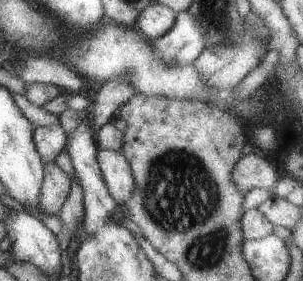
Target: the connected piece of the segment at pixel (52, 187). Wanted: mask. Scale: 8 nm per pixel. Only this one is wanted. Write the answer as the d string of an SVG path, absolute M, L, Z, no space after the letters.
M53 161L44 164L44 180L41 186L39 211L45 215L59 213L69 195L72 179Z

